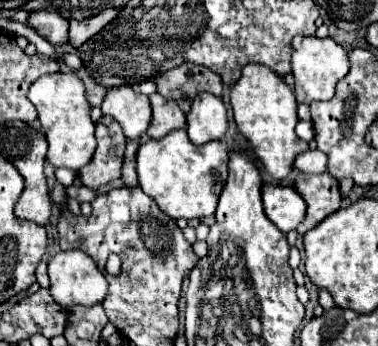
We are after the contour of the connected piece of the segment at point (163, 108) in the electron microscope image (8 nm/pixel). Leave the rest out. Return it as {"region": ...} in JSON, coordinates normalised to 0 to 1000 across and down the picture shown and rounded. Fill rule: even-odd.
{"region":[[[402,269],[397,298],[402,298],[402,355],[386,379],[397,402],[429,402],[450,379],[492,367],[492,332],[476,321],[476,309],[460,292],[418,269]]]}

